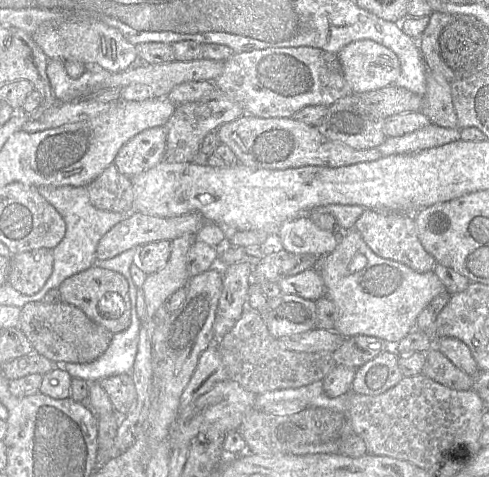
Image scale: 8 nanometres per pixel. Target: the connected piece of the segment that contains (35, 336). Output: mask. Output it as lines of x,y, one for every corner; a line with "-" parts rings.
30,302
21,308
18,328
34,348
34,352
56,363
90,363
108,349
113,333
93,322
76,306
59,302

